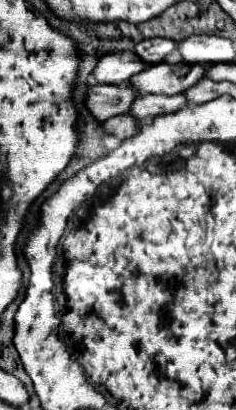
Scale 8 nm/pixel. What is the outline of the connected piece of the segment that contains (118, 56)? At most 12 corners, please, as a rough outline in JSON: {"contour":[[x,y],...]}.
{"contour":[[129,51],[99,57],[97,83],[127,83],[147,65]]}

